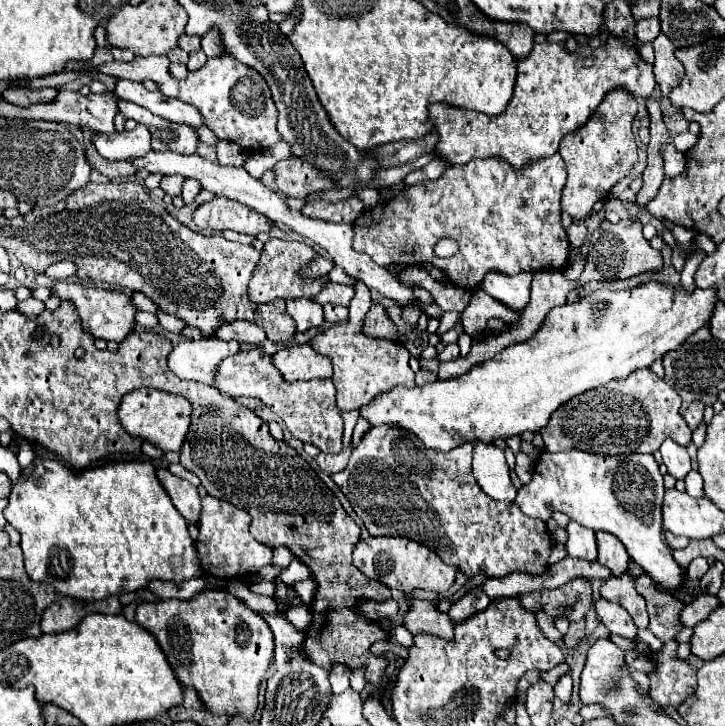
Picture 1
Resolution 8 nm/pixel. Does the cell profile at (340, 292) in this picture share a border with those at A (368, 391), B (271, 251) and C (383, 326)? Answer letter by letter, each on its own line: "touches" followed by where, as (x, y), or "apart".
A: touches (352, 297)
B: touches (317, 292)
C: apart

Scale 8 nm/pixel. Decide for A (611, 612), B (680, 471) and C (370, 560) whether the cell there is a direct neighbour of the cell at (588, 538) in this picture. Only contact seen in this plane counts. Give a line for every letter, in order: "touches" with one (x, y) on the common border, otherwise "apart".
A: apart
B: apart
C: apart

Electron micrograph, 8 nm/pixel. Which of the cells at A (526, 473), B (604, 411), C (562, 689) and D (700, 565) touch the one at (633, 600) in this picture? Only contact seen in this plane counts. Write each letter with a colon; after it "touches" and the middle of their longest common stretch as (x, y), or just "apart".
A: apart
B: apart
C: apart
D: apart

